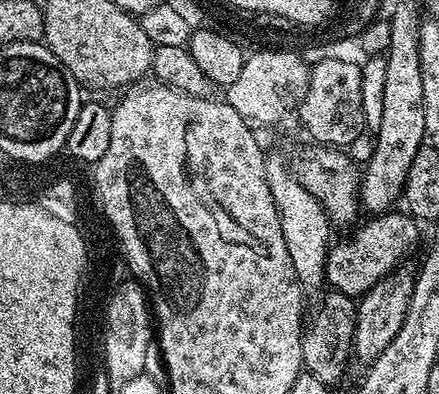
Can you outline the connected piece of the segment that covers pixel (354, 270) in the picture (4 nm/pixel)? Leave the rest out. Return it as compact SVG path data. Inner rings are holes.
M389 210L369 220L372 220L369 224L361 223L355 229L357 232L352 240L344 240L341 244L333 243L329 247L328 261L324 267L324 278L329 289L353 298L363 296L383 276L397 271L401 267L400 255L420 240L421 225L407 211Z

